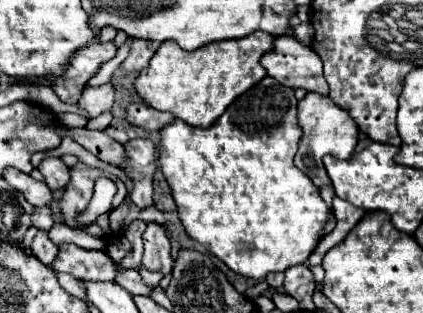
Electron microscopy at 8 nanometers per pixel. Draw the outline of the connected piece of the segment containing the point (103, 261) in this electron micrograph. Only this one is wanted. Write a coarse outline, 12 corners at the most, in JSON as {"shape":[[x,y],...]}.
{"shape":[[62,244],[54,272],[80,280],[114,280],[116,264],[102,250]]}

